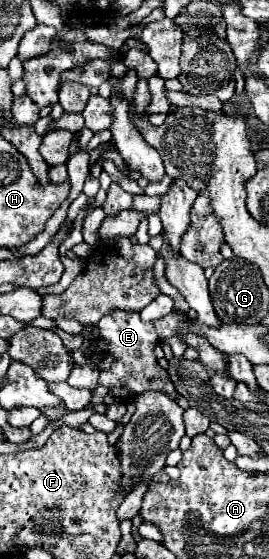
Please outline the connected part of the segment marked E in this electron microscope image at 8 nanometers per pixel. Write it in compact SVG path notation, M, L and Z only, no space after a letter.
M112 309L112 313L108 313L104 319L100 319L96 327L98 327L98 337L108 343L108 353L114 357L112 367L109 370L100 371L99 385L108 387L108 389L126 387L132 393L130 399L134 399L136 395L140 395L144 391L162 391L162 393L168 393L168 397L174 397L174 401L178 399L178 393L176 393L166 369L162 369L156 361L154 347L158 343L158 337L156 337L152 323L144 323L140 319L138 311Z

